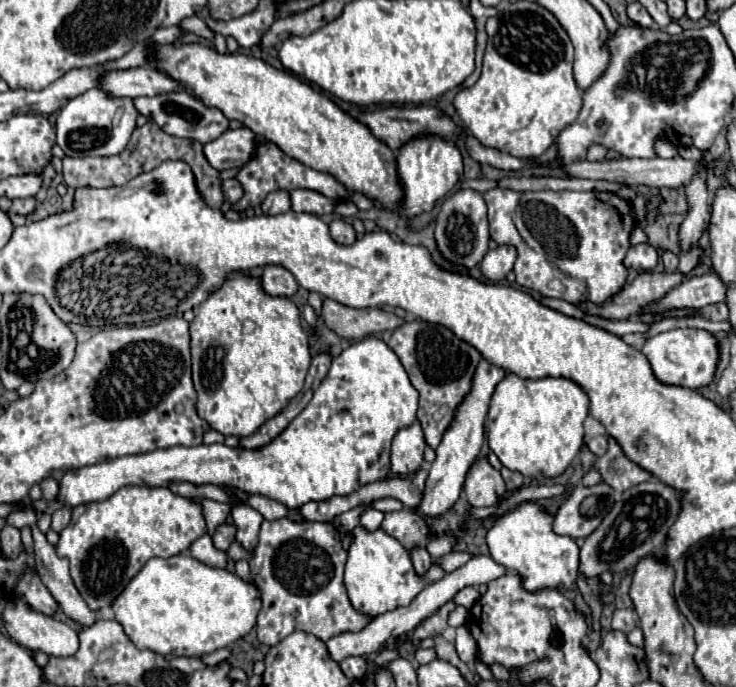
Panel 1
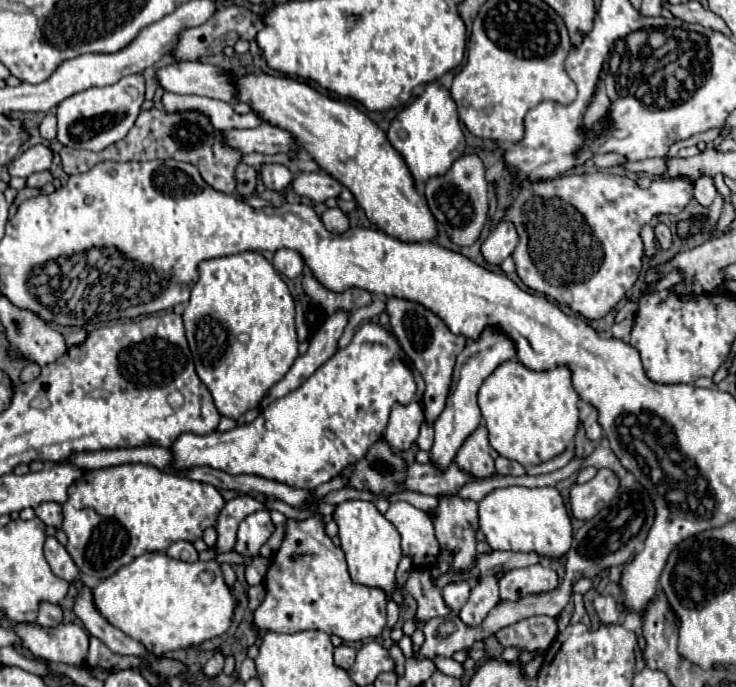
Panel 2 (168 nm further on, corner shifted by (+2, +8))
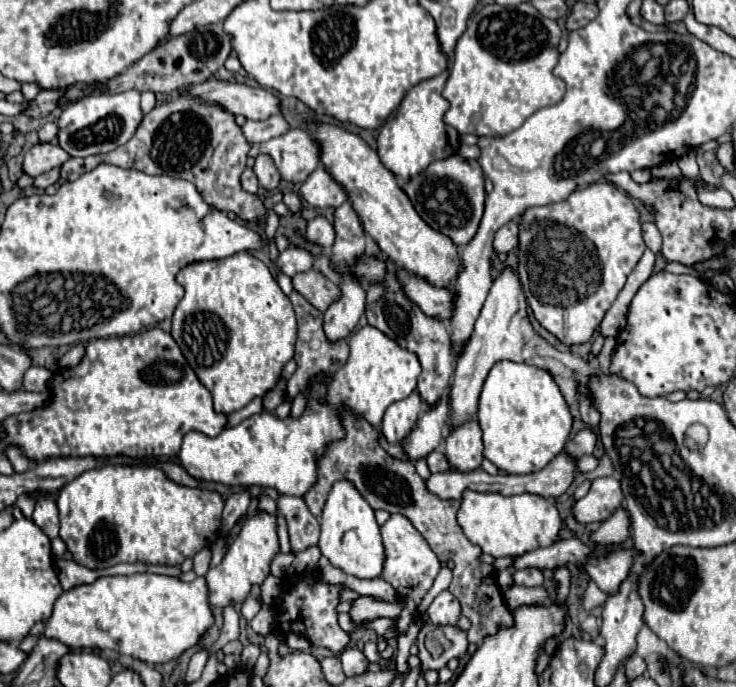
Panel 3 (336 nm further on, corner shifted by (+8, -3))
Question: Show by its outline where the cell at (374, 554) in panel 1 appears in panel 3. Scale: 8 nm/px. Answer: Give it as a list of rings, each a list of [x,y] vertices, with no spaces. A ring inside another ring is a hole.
[[[345,480],[335,482],[329,492],[329,498],[321,516],[319,548],[321,548],[321,554],[327,556],[335,568],[355,578],[373,580],[373,578],[379,578],[383,572],[385,546],[381,540],[379,524],[375,522],[371,506],[355,490],[351,482],[345,482]]]

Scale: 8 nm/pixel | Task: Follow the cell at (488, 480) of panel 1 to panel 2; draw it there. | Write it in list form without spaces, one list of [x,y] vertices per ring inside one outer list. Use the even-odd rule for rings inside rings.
[[[477,427],[461,445],[455,455],[455,463],[475,477],[487,479],[495,473],[495,461],[491,457],[491,445],[487,439],[487,429]]]

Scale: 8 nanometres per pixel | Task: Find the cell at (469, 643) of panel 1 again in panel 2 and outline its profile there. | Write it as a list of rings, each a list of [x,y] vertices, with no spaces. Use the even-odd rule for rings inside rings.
[[[498,572],[495,577],[481,577],[471,589],[471,597],[463,605],[459,617],[471,625],[477,627],[485,615],[499,603],[499,589],[497,589],[497,580],[503,576],[503,572]]]

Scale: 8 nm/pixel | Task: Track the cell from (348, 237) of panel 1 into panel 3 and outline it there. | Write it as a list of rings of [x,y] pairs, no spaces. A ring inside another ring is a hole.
[[[317,216],[315,220],[311,220],[307,224],[307,240],[321,246],[323,250],[329,250],[335,242],[335,228],[331,222],[327,222],[327,218]]]

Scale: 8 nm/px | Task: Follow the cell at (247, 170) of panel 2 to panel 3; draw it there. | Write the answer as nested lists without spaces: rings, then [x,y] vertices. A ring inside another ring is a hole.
[[[245,168],[245,172],[241,174],[241,186],[245,192],[249,194],[257,194],[259,192],[259,184],[257,184],[257,176],[251,168]]]

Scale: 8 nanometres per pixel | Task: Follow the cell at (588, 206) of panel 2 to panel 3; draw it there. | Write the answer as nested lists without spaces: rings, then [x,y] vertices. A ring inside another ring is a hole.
[[[597,182],[571,192],[565,200],[547,206],[529,208],[523,212],[519,222],[519,248],[517,248],[517,274],[523,286],[527,304],[543,328],[555,334],[563,344],[589,342],[593,332],[599,328],[605,312],[623,290],[627,276],[633,272],[637,262],[647,248],[641,238],[641,212],[633,204],[625,190],[613,184]]]

